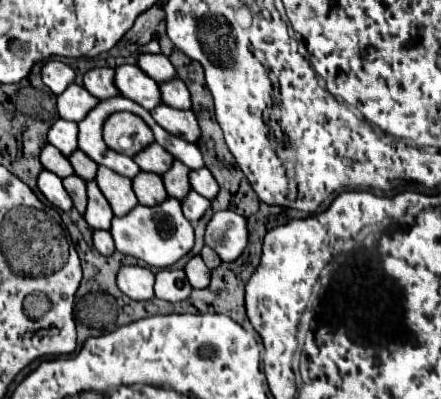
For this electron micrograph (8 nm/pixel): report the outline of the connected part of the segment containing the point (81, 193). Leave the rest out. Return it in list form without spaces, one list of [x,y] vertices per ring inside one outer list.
[[[65,177],[63,179],[63,187],[67,189],[67,193],[73,199],[73,207],[83,215],[83,209],[87,207],[87,193],[85,193],[85,181],[81,177]]]

